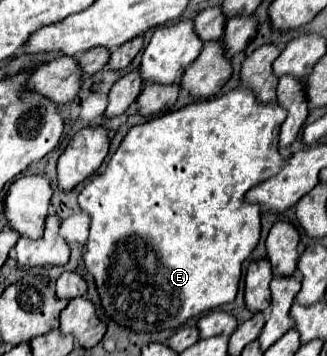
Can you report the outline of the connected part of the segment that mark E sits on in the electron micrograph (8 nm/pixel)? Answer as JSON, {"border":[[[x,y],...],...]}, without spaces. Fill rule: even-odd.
{"border":[[[239,87],[233,89],[221,97],[207,99],[207,101],[195,101],[187,107],[181,107],[177,111],[165,113],[161,117],[155,117],[147,123],[135,125],[129,129],[125,139],[121,141],[119,149],[107,163],[105,171],[97,175],[93,181],[89,181],[81,195],[79,205],[91,215],[91,231],[87,241],[87,253],[85,253],[85,267],[95,277],[101,305],[109,317],[113,317],[117,323],[125,327],[133,327],[133,331],[161,331],[161,329],[175,329],[181,327],[189,317],[199,315],[203,311],[215,309],[219,305],[225,305],[227,301],[233,301],[237,295],[237,285],[241,279],[241,265],[251,255],[251,251],[257,247],[257,241],[261,237],[261,207],[255,203],[247,203],[245,193],[255,187],[257,183],[273,177],[281,167],[285,167],[287,155],[281,155],[279,149],[279,129],[285,121],[287,111],[277,103],[259,103],[255,93]]]}

